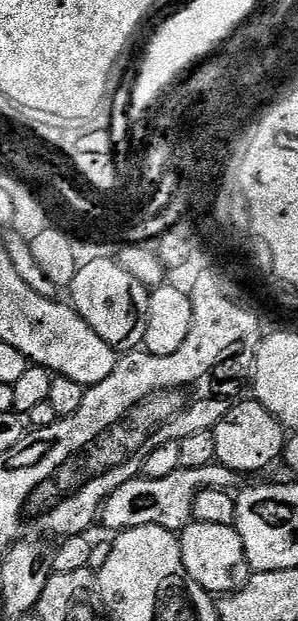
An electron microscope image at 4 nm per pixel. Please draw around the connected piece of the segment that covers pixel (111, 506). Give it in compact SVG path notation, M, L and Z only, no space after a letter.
M180 469L163 480L151 480L144 476L129 482L106 501L103 519L109 530L124 532L140 526L158 526L164 530L180 532L194 521L193 501L199 493L198 475L191 470Z

